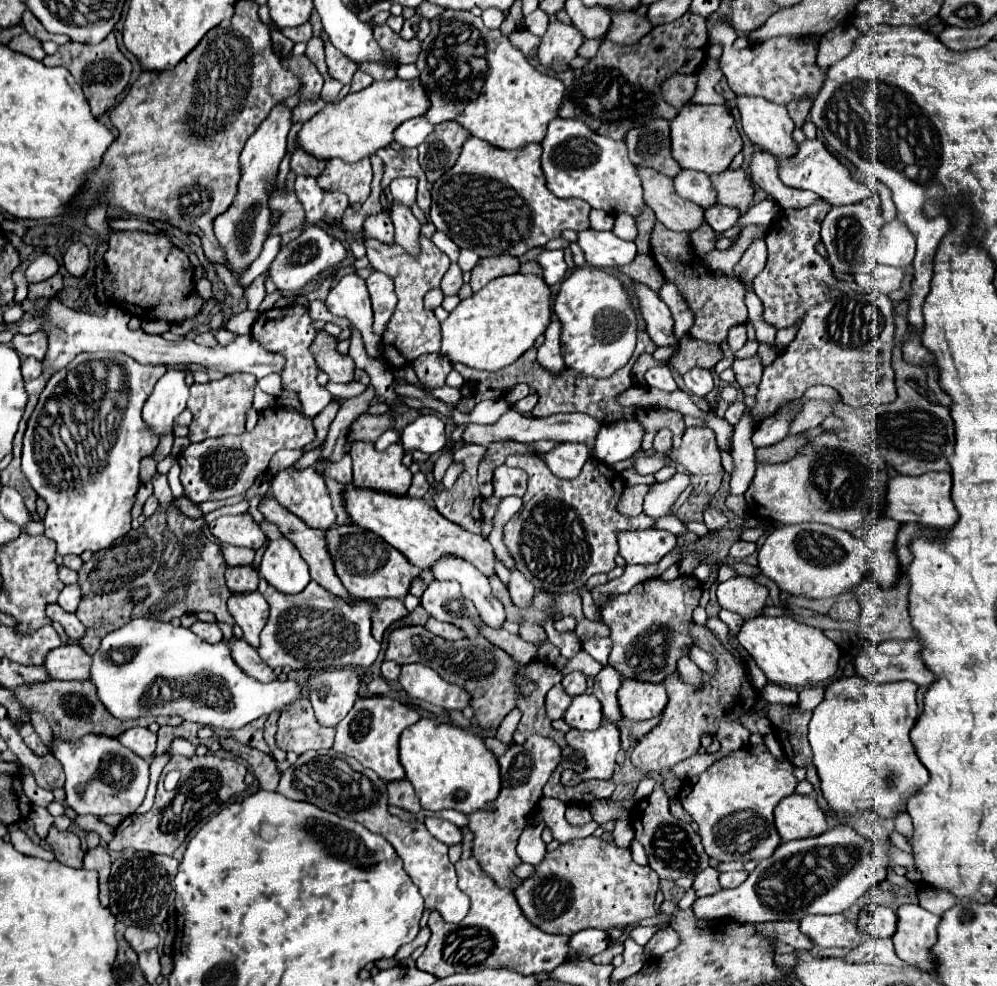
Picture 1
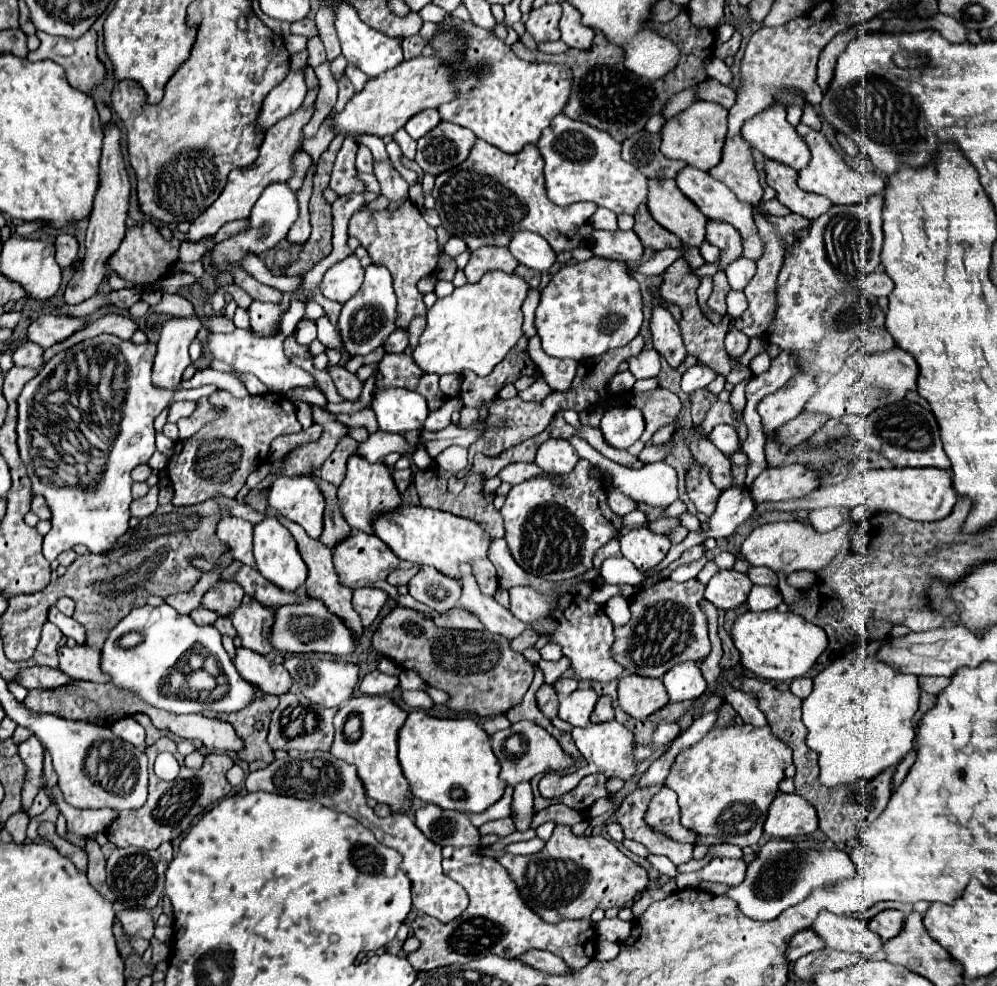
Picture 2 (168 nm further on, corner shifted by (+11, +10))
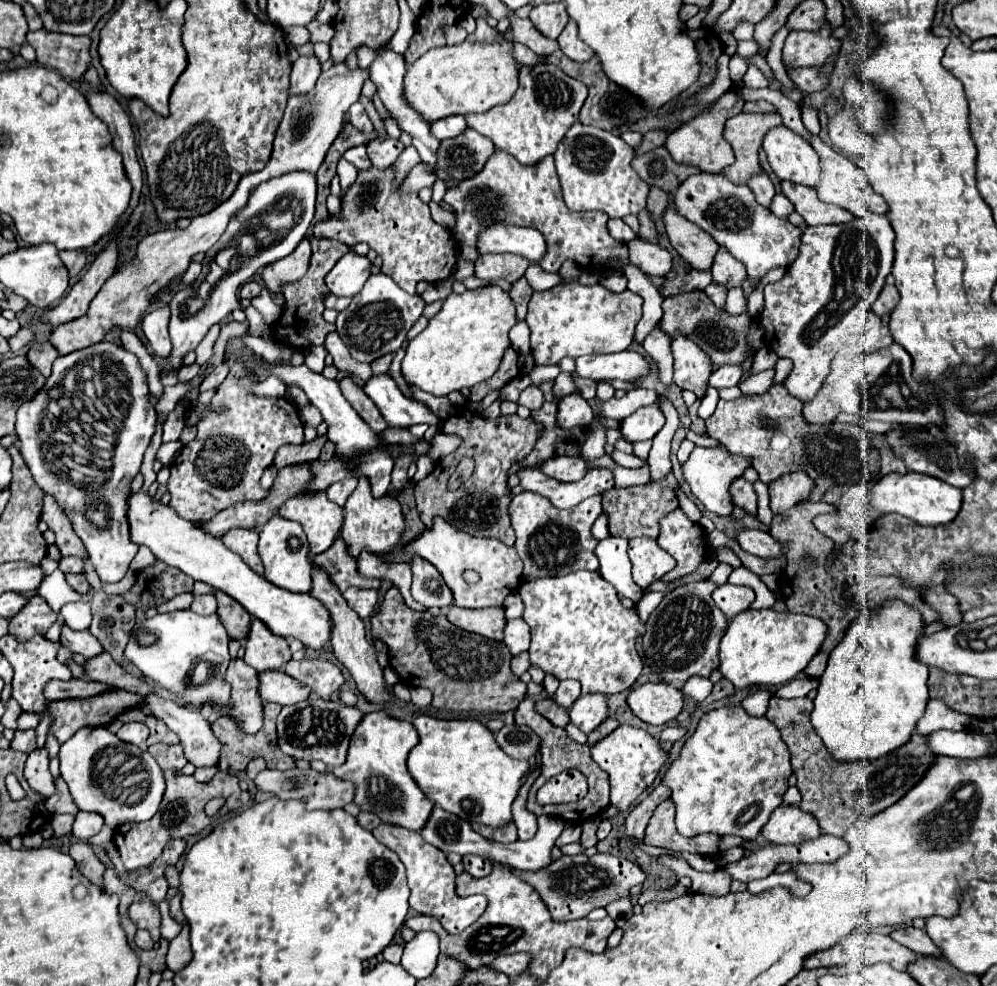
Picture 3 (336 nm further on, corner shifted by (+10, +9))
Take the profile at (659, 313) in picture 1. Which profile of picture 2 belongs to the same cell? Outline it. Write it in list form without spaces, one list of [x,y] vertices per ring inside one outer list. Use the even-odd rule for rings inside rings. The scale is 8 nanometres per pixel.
[[[664,306],[652,308],[650,332],[652,332],[652,344],[658,350],[658,354],[664,356],[672,368],[676,368],[684,360],[686,348],[682,344],[678,322]]]

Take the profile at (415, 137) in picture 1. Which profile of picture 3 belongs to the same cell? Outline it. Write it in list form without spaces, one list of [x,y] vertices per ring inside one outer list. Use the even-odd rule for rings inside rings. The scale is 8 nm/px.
[[[451,115],[449,119],[439,119],[431,123],[431,133],[437,139],[451,139],[461,135],[461,131],[467,131],[469,125],[465,125],[465,115]]]

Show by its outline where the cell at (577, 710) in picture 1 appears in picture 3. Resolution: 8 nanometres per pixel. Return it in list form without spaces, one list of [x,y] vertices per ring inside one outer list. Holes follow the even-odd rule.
[[[601,693],[581,695],[575,701],[575,705],[571,707],[569,715],[571,715],[571,723],[589,735],[593,729],[597,729],[609,717],[607,697]]]

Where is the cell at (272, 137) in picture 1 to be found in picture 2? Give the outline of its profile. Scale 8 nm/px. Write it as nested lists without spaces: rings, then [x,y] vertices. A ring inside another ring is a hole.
[[[302,70],[290,72],[282,84],[278,84],[262,102],[262,108],[258,112],[256,126],[264,132],[288,114],[296,112],[306,96],[308,88],[304,84],[304,74]]]

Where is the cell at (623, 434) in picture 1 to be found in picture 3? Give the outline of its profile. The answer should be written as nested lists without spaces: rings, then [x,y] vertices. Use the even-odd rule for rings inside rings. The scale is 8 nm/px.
[[[647,405],[647,407],[637,409],[627,419],[623,419],[619,429],[625,439],[635,443],[635,441],[653,439],[661,431],[663,425],[665,425],[665,417],[663,417],[659,405]]]

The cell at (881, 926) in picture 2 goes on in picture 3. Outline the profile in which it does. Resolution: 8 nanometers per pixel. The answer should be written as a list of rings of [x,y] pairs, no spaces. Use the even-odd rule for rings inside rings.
[[[915,927],[899,929],[899,931],[893,931],[891,937],[897,943],[909,947],[917,955],[923,955],[923,957],[943,957],[941,949],[935,943],[931,943],[929,935],[925,931],[921,931],[921,929],[915,929]]]

